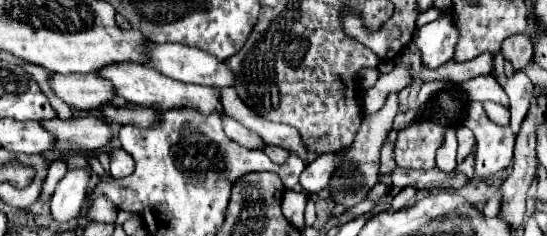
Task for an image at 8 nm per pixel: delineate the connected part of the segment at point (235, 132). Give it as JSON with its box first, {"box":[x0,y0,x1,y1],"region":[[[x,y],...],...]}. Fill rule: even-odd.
{"box":[222,116,262,148],"region":[[[224,116],[222,118],[222,126],[224,126],[224,132],[230,140],[242,144],[242,146],[248,146],[248,148],[262,148],[262,138],[254,132],[250,132],[248,128],[244,128],[242,124],[238,124],[236,120],[232,120],[230,116]]]}

